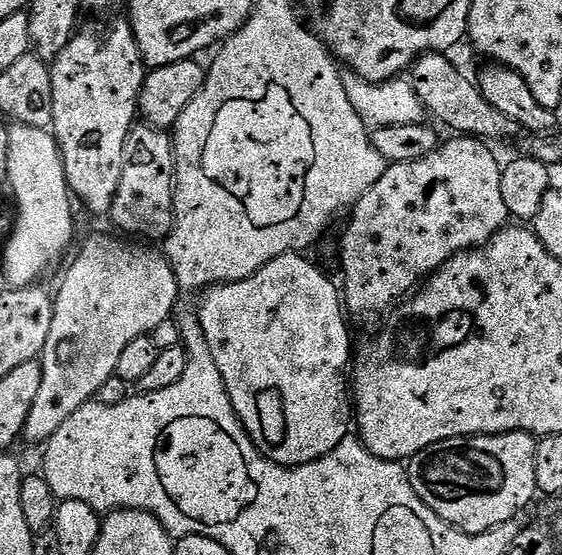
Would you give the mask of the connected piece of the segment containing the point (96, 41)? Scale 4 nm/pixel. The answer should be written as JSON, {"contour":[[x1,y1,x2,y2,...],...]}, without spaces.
{"contour":[[126,17,103,31,79,30,68,49,50,64,52,134,62,154,73,198,94,215,109,216,116,189,120,189,124,145,139,118,138,98,147,74,146,62]]}

